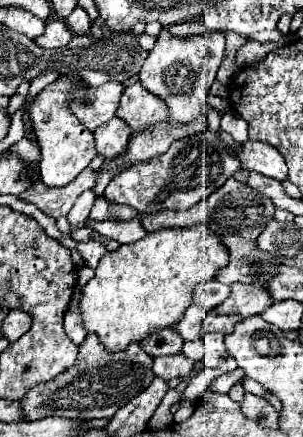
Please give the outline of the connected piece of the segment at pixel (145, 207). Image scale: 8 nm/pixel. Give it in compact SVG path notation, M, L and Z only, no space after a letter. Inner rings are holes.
M206 129L200 135L178 139L172 147L146 163L136 163L130 169L118 173L104 191L108 201L124 203L140 213L156 213L160 209L188 209L194 203L208 197L212 191L224 185L224 181L236 173L240 161L230 157L216 137Z

